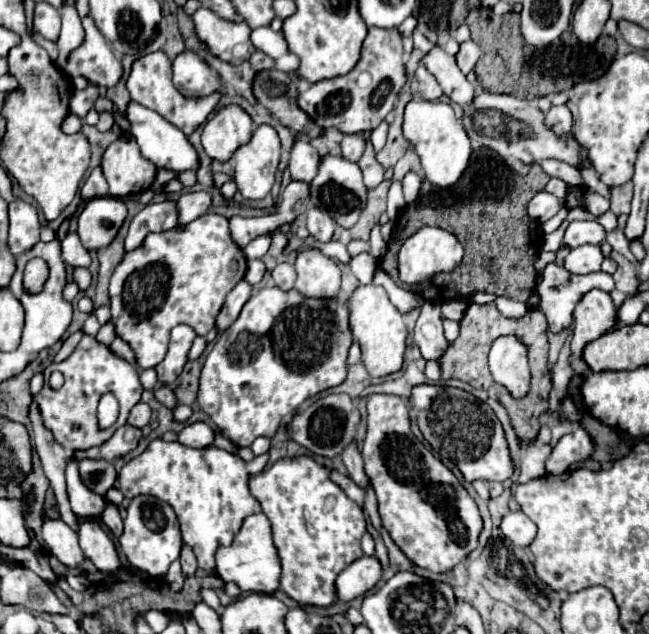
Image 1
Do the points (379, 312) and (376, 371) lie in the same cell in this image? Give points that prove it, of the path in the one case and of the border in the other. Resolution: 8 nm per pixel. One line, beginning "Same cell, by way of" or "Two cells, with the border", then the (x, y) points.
Same cell, by way of (384, 342)

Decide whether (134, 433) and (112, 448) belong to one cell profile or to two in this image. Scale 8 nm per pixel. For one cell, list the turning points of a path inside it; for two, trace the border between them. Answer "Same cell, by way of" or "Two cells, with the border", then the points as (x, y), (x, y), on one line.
Same cell, by way of (120, 447)

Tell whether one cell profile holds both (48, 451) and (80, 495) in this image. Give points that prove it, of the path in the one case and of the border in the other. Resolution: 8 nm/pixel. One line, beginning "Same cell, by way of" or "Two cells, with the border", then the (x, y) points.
Two cells, with the border (70, 457), (68, 459), (65, 472), (67, 494), (69, 495), (70, 507), (81, 520)

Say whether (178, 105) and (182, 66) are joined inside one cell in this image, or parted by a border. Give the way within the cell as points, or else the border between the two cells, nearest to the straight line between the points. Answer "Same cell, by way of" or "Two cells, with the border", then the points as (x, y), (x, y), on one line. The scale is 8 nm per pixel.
Two cells, with the border (172, 59), (172, 81), (175, 88), (183, 96), (187, 98), (200, 98), (214, 93), (221, 93), (222, 95)

